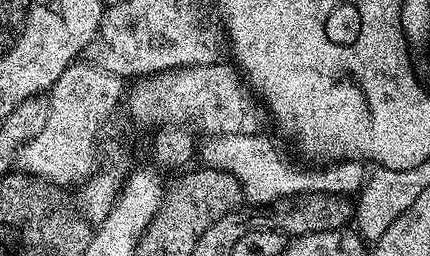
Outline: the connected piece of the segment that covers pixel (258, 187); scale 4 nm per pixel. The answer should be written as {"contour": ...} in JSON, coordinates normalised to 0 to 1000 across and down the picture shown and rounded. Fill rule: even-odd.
{"contour":[[[607,520],[584,527],[519,527],[486,535],[465,570],[463,613],[491,660],[528,668],[547,684],[560,719],[560,754],[572,789],[588,801],[635,801],[642,785],[688,777],[712,754],[765,754],[821,762],[847,723],[853,660],[840,629],[777,629],[756,637],[749,660],[707,660],[688,645],[630,539]]]}

